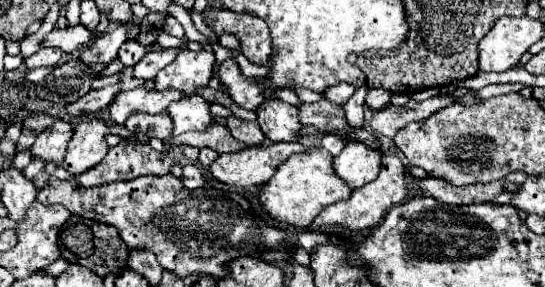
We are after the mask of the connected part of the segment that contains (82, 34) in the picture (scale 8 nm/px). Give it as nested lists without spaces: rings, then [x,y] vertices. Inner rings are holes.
[[[76,24],[76,26],[68,26],[64,30],[52,30],[44,38],[42,44],[44,46],[58,46],[70,54],[70,52],[76,52],[76,50],[90,46],[92,42],[94,42],[94,32],[82,24]]]

